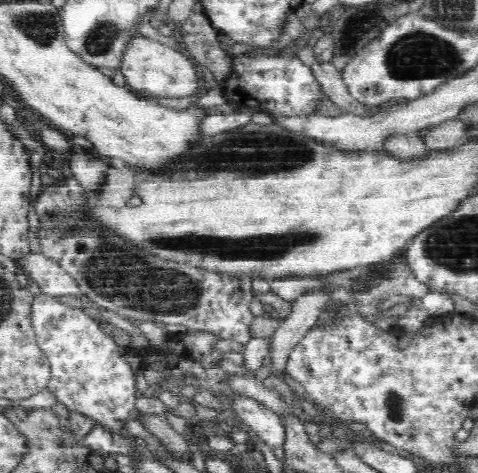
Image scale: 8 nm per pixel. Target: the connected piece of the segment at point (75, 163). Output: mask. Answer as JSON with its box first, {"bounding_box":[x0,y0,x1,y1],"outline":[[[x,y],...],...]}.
{"bounding_box":[68,150,109,194],"outline":[[[76,150],[69,160],[68,168],[84,190],[90,194],[97,193],[101,189],[101,184],[105,182],[109,168],[107,164],[103,164],[105,160],[92,152]]]}

